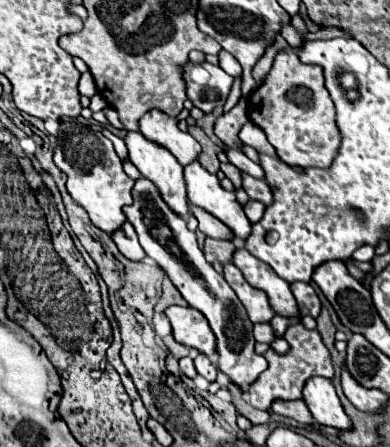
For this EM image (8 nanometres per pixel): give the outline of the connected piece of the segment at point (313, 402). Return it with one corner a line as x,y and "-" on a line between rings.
310,377
304,385
302,395
304,395
302,399
308,405
316,423
330,425
336,429
350,429
352,427
330,379

